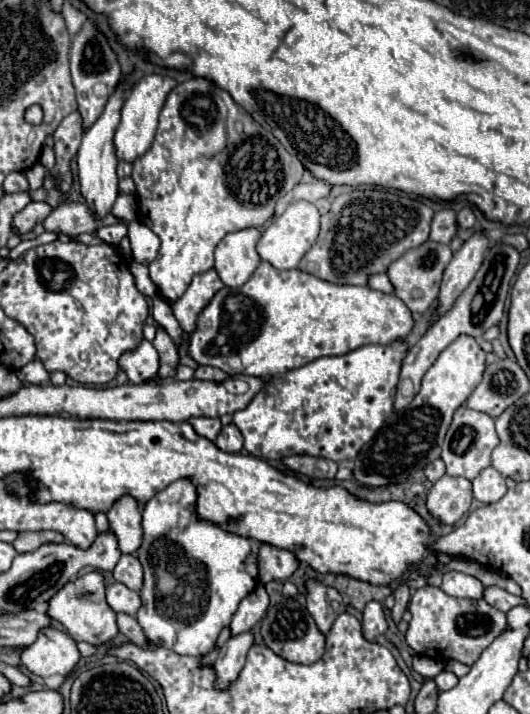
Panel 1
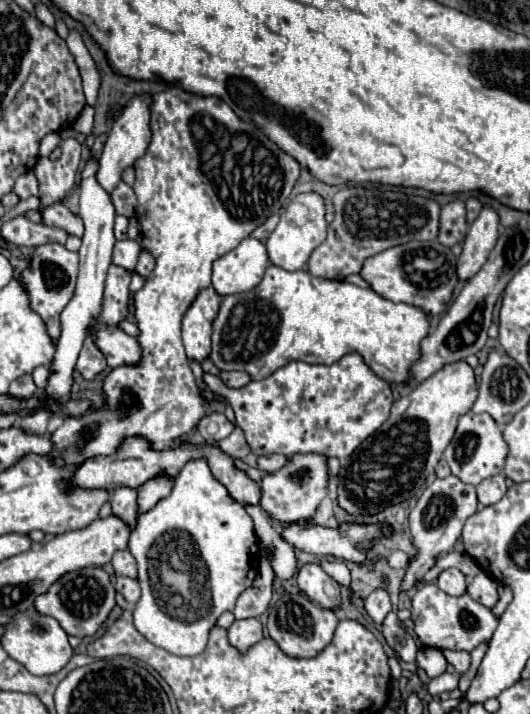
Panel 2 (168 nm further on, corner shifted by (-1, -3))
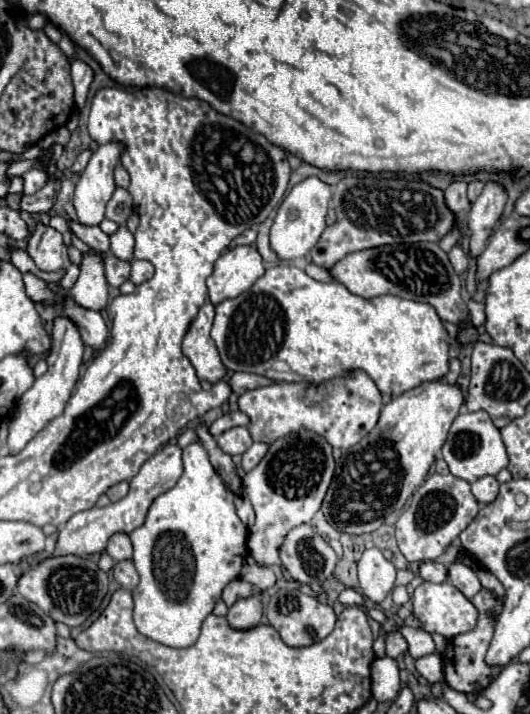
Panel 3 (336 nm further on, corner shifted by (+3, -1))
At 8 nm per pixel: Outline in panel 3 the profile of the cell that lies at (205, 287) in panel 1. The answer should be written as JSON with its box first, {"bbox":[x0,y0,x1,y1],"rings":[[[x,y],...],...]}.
{"bbox":[182,301,228,383],"rings":[[[206,301],[200,307],[198,317],[192,321],[192,325],[182,341],[182,353],[190,359],[190,363],[194,365],[194,369],[202,381],[218,383],[220,379],[226,377],[228,371],[222,365],[220,353],[210,337],[212,321],[214,321],[214,305],[210,301]]]}

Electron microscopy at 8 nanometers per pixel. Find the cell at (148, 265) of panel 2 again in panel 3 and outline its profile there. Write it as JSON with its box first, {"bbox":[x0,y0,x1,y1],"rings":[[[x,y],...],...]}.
{"bbox":[130,261,154,285],"rings":[[[132,261],[132,273],[130,273],[130,281],[134,285],[140,285],[144,281],[148,281],[154,273],[154,267],[148,263],[148,261]]]}

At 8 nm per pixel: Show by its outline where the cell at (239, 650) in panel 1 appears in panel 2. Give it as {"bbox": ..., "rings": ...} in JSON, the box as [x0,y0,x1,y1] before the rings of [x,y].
{"bbox":[228,619,262,653],"rings":[[[242,619],[234,621],[228,629],[228,641],[240,653],[246,653],[254,643],[262,639],[262,625],[258,619]]]}

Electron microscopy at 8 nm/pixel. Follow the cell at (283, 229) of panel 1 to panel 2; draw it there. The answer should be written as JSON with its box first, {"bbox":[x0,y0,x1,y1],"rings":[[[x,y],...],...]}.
{"bbox":[266,195,326,271],"rings":[[[304,195],[298,197],[300,203],[304,203],[308,207],[308,221],[302,227],[290,225],[286,219],[280,219],[278,227],[272,231],[272,235],[266,241],[266,249],[268,249],[268,259],[270,263],[286,269],[286,271],[298,271],[306,267],[306,261],[310,257],[310,253],[326,239],[326,219],[324,219],[324,201],[322,197],[314,197],[314,195]]]}

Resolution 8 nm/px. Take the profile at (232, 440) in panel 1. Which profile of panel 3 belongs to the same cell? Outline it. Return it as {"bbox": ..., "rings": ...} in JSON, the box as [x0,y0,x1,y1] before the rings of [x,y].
{"bbox":[216,427,252,455],"rings":[[[232,427],[226,433],[222,433],[216,441],[222,447],[222,451],[228,455],[242,455],[252,445],[248,427]]]}

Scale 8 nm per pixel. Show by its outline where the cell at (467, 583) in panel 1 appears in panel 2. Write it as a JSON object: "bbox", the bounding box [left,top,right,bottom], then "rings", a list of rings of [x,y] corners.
{"bbox":[438,567,466,597],"rings":[[[456,567],[446,569],[446,571],[440,573],[440,577],[438,577],[438,587],[440,587],[444,593],[454,595],[454,597],[466,595],[466,575],[464,575],[462,571],[458,571]]]}

